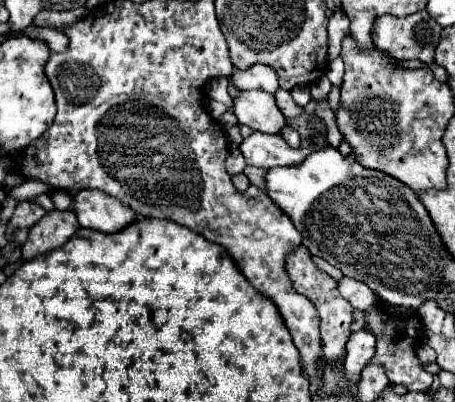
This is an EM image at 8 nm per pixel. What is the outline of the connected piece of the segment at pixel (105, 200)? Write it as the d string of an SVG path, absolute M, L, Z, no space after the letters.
M81 190L73 198L73 210L83 228L99 230L105 234L119 232L123 226L133 224L139 216L117 198L101 190Z

